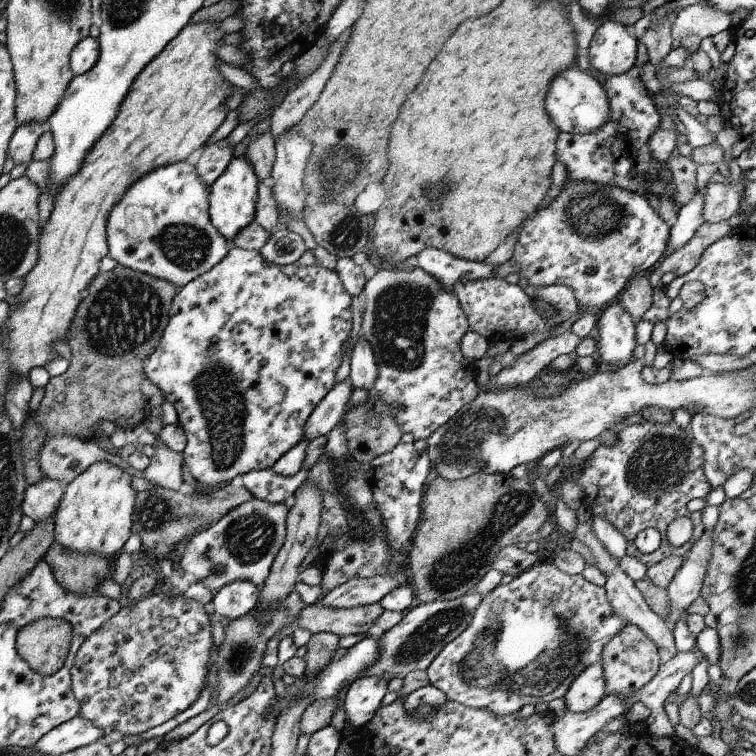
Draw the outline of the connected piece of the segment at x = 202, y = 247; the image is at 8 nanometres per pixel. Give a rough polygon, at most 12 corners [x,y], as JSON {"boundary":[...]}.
{"boundary":[[186,161],[138,179],[110,256],[182,288],[230,249]]}

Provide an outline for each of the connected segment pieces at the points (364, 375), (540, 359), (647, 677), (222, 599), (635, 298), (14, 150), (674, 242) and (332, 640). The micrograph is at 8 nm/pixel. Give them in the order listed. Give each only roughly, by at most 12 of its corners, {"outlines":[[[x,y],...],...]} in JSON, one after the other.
{"outlines":[[[360,335],[349,355],[349,380],[373,392],[375,354]],[[572,331],[548,337],[515,358],[493,381],[524,386],[560,355],[575,353]],[[636,625],[603,648],[605,694],[628,697],[658,672],[657,646]],[[234,581],[215,592],[216,613],[235,621],[262,599],[252,581]],[[632,277],[618,302],[635,323],[651,307],[653,287]],[[20,125],[8,151],[11,167],[33,160],[45,125]],[[698,190],[679,210],[665,256],[682,248],[705,222]],[[313,634],[303,656],[310,681],[335,658],[340,637]]]}

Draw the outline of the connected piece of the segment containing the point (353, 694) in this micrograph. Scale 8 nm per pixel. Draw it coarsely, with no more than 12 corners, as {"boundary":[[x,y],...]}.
{"boundary":[[382,677],[350,684],[345,722],[360,730],[373,719],[387,686]]}

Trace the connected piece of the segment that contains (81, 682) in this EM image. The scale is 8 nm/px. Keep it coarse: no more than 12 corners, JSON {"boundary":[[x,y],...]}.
{"boundary":[[151,593],[77,649],[79,715],[144,734],[198,700],[202,603]]}

